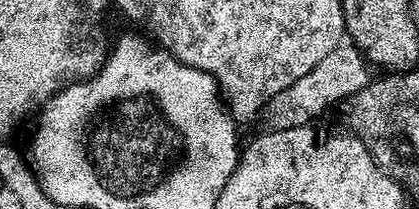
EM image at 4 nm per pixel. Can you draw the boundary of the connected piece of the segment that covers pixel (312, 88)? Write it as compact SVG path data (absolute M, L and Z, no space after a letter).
M341 43L326 59L318 62L318 67L314 71L309 71L307 75L302 75L302 79L297 79L295 83L290 83L286 91L278 91L274 99L266 103L262 114L262 121L268 129L289 129L290 127L302 127L312 125L327 111L331 105L347 102L362 87L366 87L370 80L370 62L355 45L351 43Z

